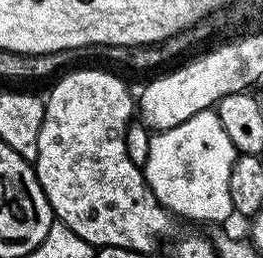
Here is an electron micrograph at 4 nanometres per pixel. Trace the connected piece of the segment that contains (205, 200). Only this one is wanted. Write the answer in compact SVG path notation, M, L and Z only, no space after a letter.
M217 111L192 114L188 122L151 135L148 162L144 165L146 181L152 194L175 217L199 220L202 224L222 224L235 215L228 190L235 155L232 138L228 138L228 130L224 130Z

